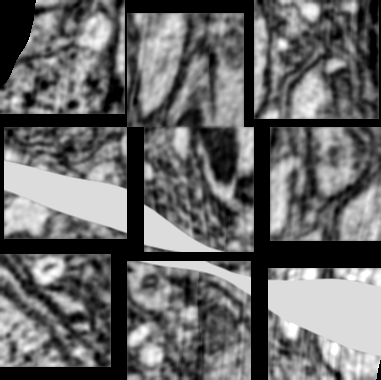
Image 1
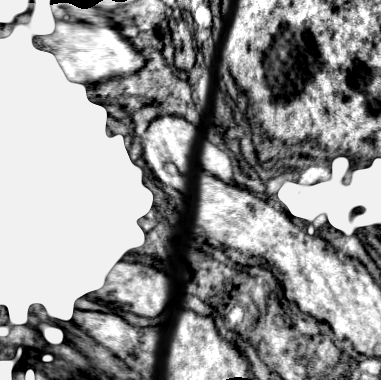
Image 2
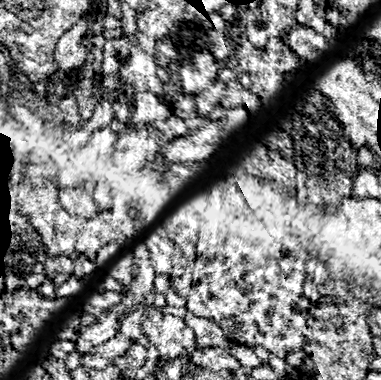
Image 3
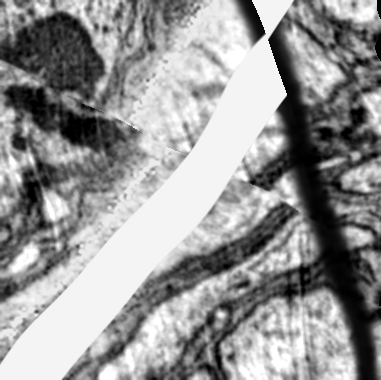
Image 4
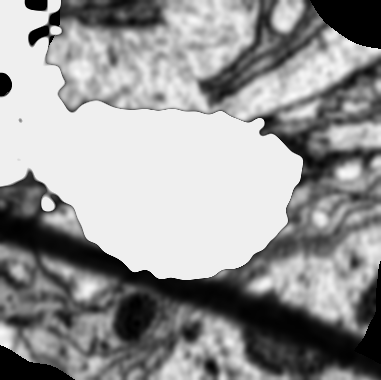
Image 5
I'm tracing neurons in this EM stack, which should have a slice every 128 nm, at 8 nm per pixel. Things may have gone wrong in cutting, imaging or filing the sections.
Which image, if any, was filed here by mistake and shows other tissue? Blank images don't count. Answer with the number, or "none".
3

